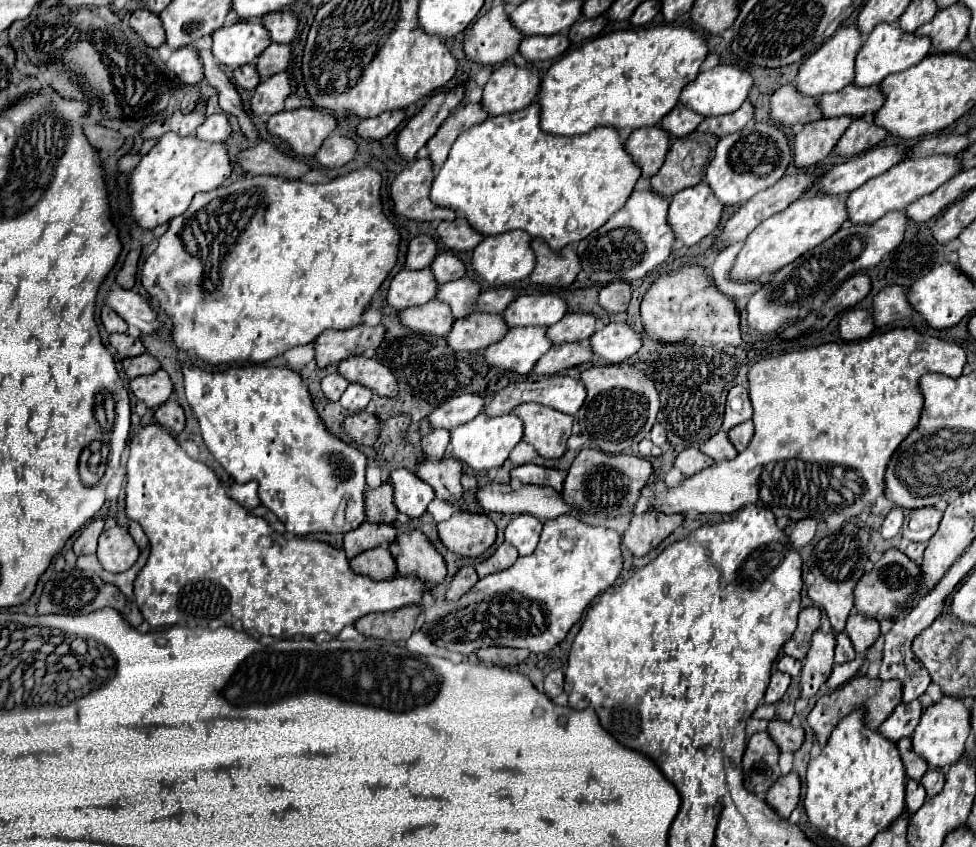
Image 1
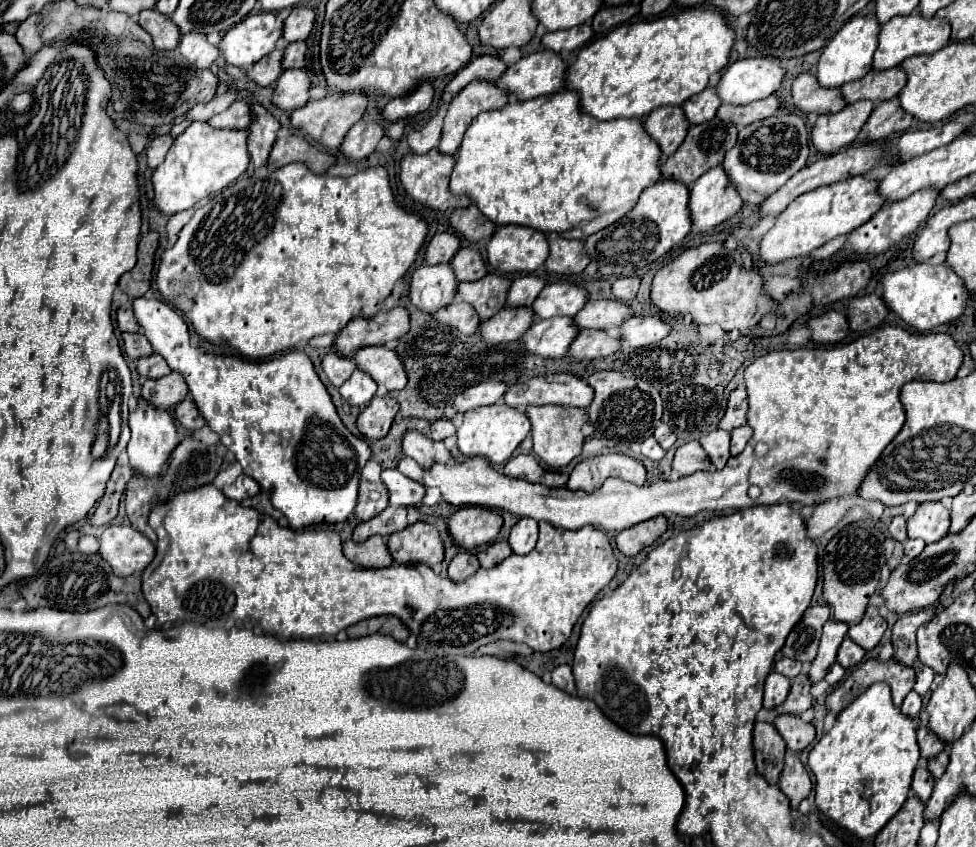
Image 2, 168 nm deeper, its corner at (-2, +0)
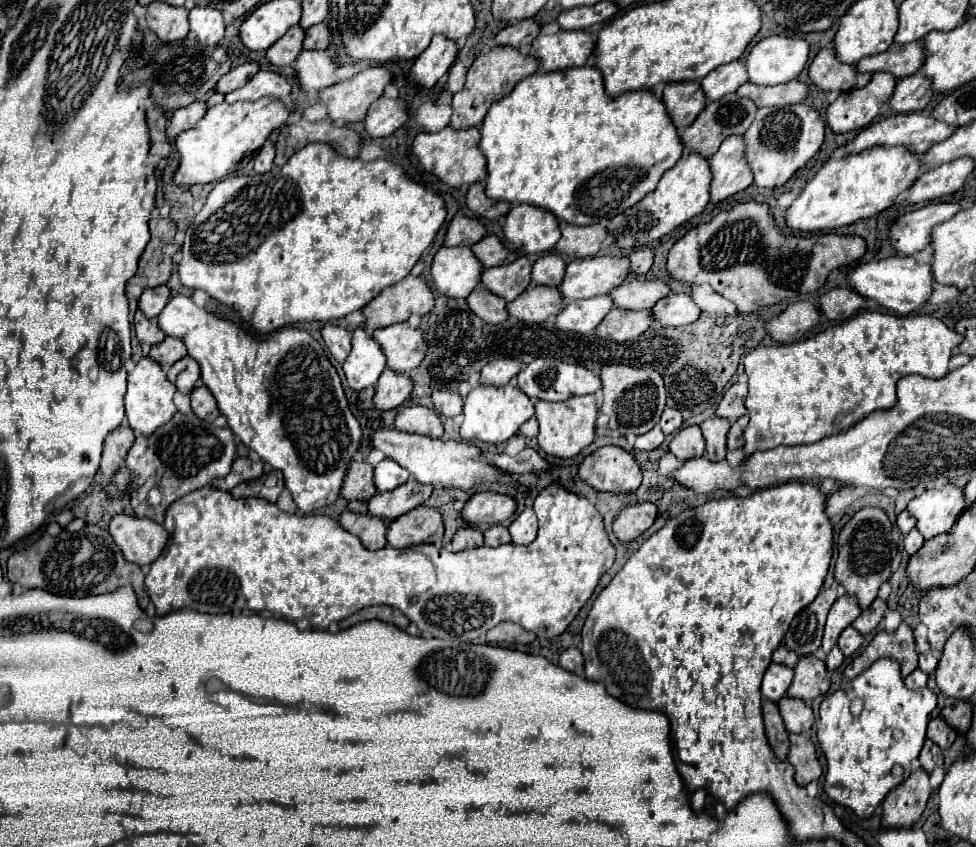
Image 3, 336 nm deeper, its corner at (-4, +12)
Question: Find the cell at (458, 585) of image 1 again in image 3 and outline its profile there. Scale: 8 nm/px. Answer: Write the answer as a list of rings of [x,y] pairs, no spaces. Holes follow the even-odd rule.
[[[461,527],[453,537],[453,551],[461,551],[465,547],[479,547],[483,543],[481,529],[475,527]]]

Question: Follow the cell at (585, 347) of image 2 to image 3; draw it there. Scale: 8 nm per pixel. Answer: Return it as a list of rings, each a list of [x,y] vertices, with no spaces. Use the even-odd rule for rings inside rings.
[[[611,309],[609,315],[597,327],[597,335],[613,341],[635,339],[653,325],[653,313],[647,311],[629,311],[629,309]]]

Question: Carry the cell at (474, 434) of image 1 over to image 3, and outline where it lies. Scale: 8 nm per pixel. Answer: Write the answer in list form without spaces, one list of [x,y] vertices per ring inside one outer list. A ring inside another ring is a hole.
[[[515,381],[495,387],[495,385],[477,385],[467,397],[463,405],[463,423],[461,423],[461,437],[471,441],[485,441],[485,443],[505,443],[511,439],[519,427],[533,417],[533,401],[515,385]]]

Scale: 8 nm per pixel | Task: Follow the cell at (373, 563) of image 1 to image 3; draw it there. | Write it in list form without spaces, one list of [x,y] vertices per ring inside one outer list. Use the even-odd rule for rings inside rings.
[[[343,511],[341,517],[339,517],[339,523],[345,531],[357,535],[361,539],[361,543],[371,551],[377,551],[377,549],[387,545],[387,539],[385,539],[387,527],[379,517]]]

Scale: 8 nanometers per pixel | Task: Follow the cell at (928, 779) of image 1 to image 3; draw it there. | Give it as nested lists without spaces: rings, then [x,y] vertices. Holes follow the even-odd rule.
[[[935,713],[935,715],[931,717],[929,725],[927,725],[927,737],[945,751],[945,749],[949,749],[949,747],[953,745],[953,741],[955,741],[955,729],[949,727],[949,725],[945,723],[945,719],[939,717],[939,713]]]

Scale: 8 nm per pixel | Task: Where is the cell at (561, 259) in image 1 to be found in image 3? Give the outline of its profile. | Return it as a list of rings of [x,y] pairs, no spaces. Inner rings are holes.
[[[561,221],[559,225],[561,225],[563,235],[561,235],[559,243],[555,245],[555,251],[569,259],[597,255],[601,249],[601,243],[609,235],[609,231],[601,225],[579,227],[579,225],[571,225],[567,221]]]

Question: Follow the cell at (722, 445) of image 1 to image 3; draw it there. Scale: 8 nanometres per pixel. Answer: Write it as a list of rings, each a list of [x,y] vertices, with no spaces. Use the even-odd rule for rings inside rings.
[[[713,417],[713,419],[703,421],[699,427],[701,427],[705,443],[707,443],[705,455],[709,457],[709,461],[721,461],[721,459],[725,459],[725,451],[727,451],[725,437],[727,437],[727,431],[729,431],[731,423],[727,419]]]

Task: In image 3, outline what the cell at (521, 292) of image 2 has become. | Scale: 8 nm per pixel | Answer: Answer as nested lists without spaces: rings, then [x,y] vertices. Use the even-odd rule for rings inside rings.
[[[545,255],[533,263],[533,285],[561,285],[565,275],[565,259],[561,255]]]

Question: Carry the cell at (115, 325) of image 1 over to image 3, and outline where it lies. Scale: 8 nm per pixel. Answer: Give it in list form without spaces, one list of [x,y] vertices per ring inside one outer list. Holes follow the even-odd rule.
[[[161,285],[157,289],[145,289],[139,299],[139,309],[145,313],[145,317],[153,319],[163,311],[163,307],[169,303],[171,295],[173,293],[167,285]]]

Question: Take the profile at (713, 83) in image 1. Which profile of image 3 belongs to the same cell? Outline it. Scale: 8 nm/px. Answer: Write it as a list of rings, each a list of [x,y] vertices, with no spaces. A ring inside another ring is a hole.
[[[771,35],[761,39],[747,57],[749,81],[755,85],[779,85],[795,79],[809,59],[805,39]]]

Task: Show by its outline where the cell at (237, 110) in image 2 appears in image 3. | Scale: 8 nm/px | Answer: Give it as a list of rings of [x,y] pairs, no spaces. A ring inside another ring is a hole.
[[[259,71],[257,77],[253,77],[245,87],[225,95],[227,103],[235,103],[235,101],[257,101],[263,95],[275,95],[279,99],[287,99],[291,93],[291,83],[275,73],[275,71]]]

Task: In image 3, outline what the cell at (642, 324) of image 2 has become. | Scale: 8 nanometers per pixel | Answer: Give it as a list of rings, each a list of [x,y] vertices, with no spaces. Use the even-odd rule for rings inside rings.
[[[671,293],[665,301],[659,301],[653,307],[653,315],[657,317],[659,325],[675,327],[675,325],[689,325],[699,319],[701,309],[693,301],[691,293]]]

